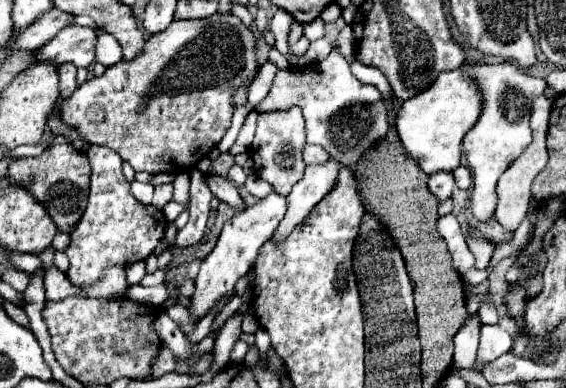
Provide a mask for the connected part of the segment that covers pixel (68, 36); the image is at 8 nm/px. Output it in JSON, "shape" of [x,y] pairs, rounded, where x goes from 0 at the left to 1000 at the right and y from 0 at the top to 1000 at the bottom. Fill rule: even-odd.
{"shape":[[[118,70],[97,101],[69,126],[65,157],[94,157],[101,168],[133,162],[133,173],[161,173],[168,162],[168,121],[175,90],[161,70]]]}

